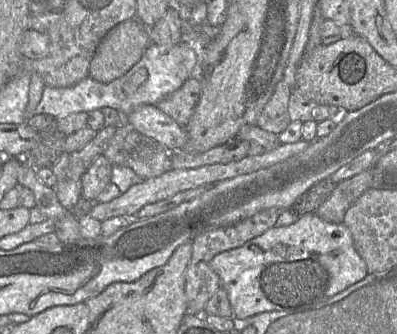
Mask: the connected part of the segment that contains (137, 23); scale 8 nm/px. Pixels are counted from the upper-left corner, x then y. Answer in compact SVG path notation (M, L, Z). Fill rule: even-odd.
M136 17L118 23L97 46L89 77L101 83L122 77L140 60L151 42L149 28Z

